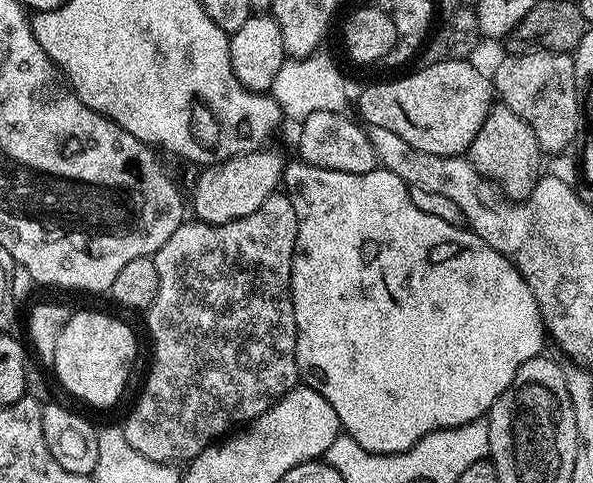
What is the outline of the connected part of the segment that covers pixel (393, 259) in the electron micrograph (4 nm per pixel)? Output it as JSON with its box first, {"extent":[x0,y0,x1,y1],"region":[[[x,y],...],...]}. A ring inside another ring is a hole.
{"extent":[284,159,544,453],"region":[[[294,159],[291,165],[289,162],[285,166],[284,189],[298,220],[296,247],[290,268],[290,294],[298,332],[298,372],[309,388],[332,403],[332,411],[336,411],[345,436],[356,439],[360,447],[372,453],[402,453],[432,431],[485,418],[492,403],[496,403],[496,399],[500,399],[502,392],[512,383],[519,367],[543,352],[544,322],[536,299],[528,283],[524,283],[520,271],[508,258],[500,255],[500,251],[488,247],[488,243],[484,243],[484,239],[477,237],[469,227],[444,223],[444,219],[436,219],[436,215],[420,211],[420,207],[412,203],[410,186],[400,179],[400,175],[392,175],[392,171],[381,167],[367,173],[345,173]]]}

